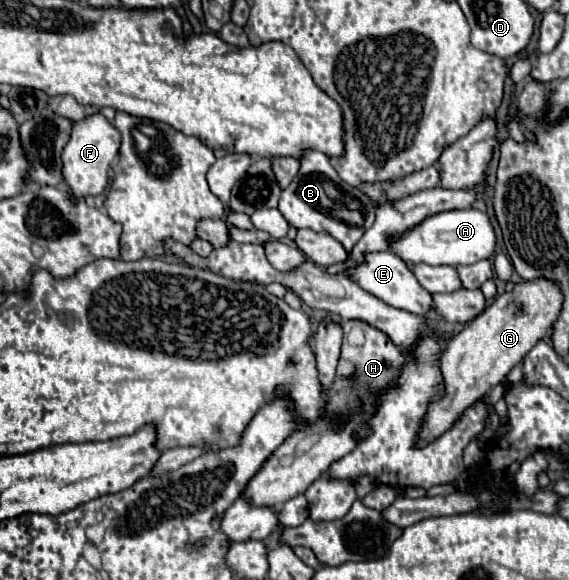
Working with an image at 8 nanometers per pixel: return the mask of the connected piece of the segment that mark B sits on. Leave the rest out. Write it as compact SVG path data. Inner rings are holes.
M309 151L301 159L301 169L293 177L287 189L283 189L279 199L279 213L287 219L289 225L295 229L313 229L313 231L327 231L331 233L349 253L353 245L363 237L363 233L373 225L375 221L375 207L371 199L357 187L351 187L349 183L343 183L343 179L337 175L333 165L329 163L327 155L321 155L319 151Z

